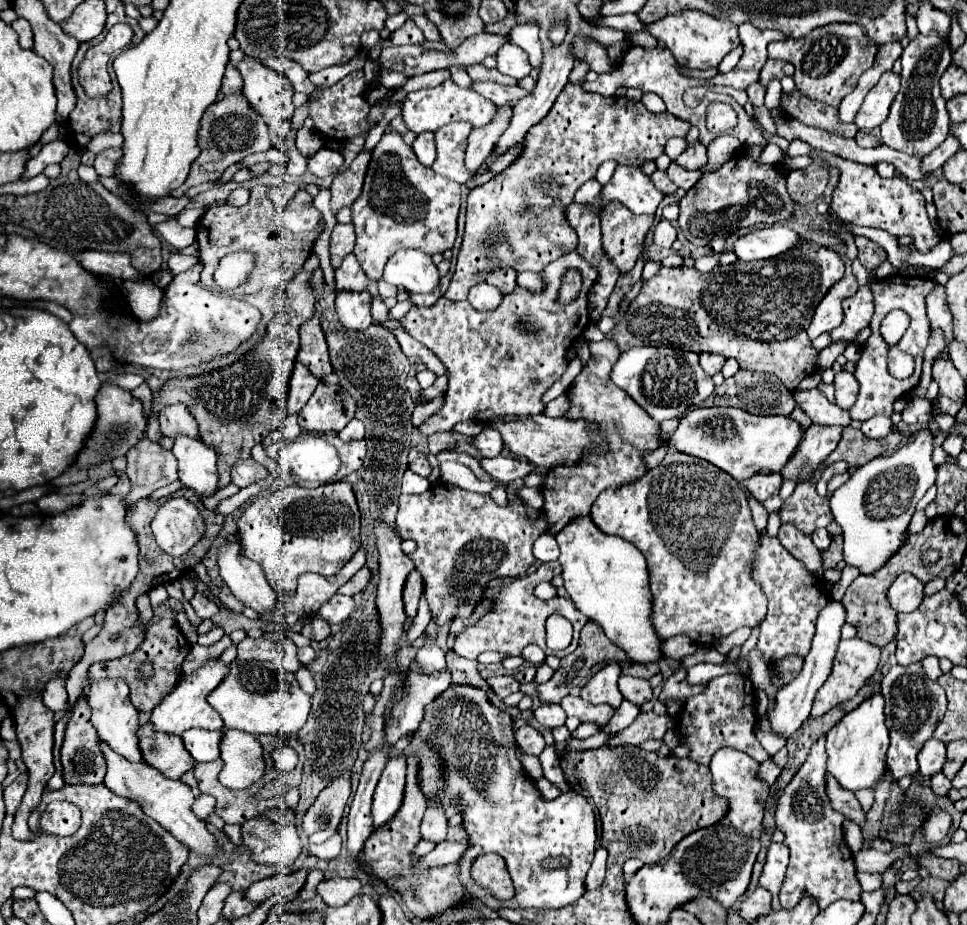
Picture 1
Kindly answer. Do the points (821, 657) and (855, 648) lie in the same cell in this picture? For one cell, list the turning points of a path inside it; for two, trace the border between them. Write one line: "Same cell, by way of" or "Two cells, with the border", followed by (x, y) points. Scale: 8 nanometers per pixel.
Two cells, with the border (811, 716), (810, 713), (812, 712), (816, 693), (831, 673), (833, 660), (835, 659), (839, 642), (842, 640)

